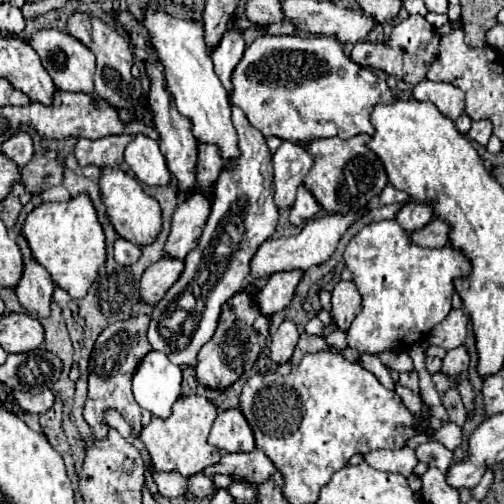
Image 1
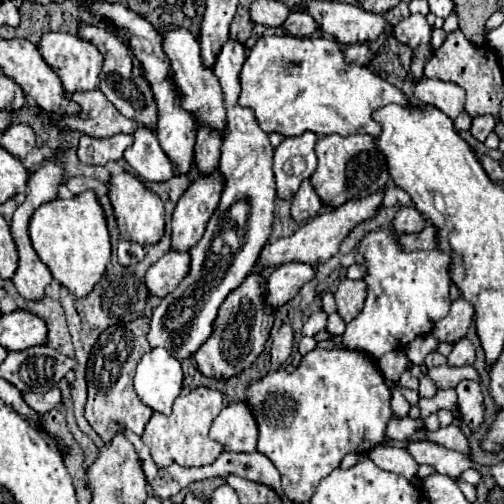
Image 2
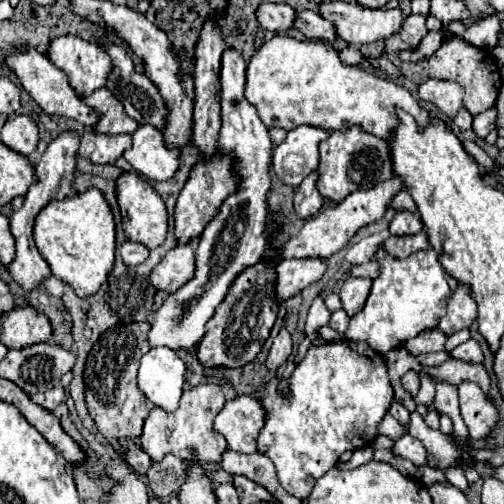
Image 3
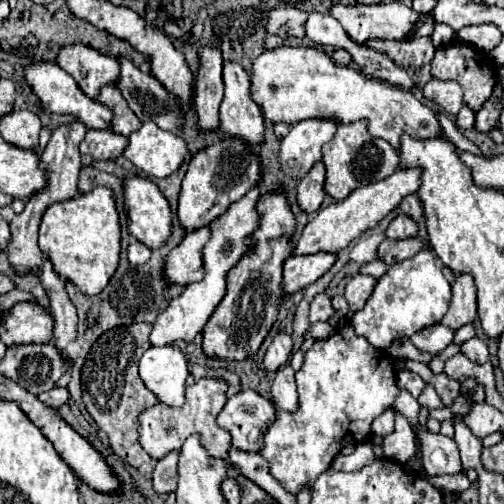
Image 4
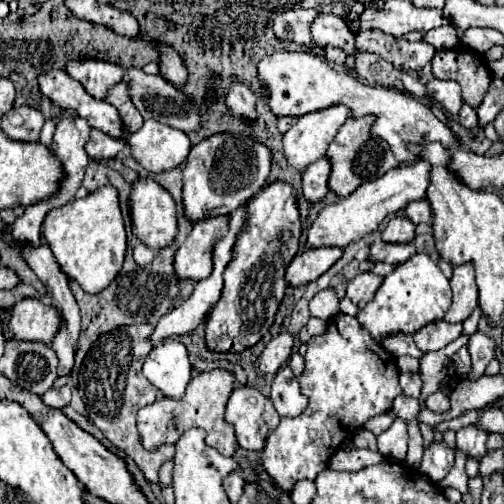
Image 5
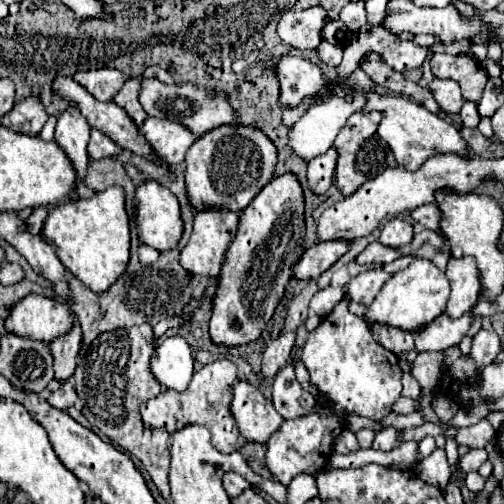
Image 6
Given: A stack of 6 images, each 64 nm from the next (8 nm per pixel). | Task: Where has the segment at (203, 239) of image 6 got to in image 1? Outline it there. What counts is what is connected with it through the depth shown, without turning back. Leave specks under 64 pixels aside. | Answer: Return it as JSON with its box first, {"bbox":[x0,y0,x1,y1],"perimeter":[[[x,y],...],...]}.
{"bbox":[140,258,184,306],"perimeter":[[[162,258],[156,264],[152,264],[142,274],[140,300],[150,306],[156,306],[162,300],[162,296],[168,292],[168,288],[178,280],[182,270],[184,270],[184,262],[174,258]]]}

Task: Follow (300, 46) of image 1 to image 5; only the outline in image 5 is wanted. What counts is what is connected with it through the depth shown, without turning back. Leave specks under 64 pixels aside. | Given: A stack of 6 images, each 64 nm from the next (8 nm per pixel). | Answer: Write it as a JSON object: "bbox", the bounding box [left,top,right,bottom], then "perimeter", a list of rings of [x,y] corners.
{"bbox":[258,52,458,164],"perimeter":[[[274,52],[264,56],[258,62],[258,80],[266,90],[266,100],[274,116],[304,116],[308,112],[320,112],[332,108],[332,104],[344,104],[350,110],[352,118],[362,118],[374,114],[376,122],[372,124],[372,136],[386,140],[392,146],[394,156],[404,164],[414,164],[416,158],[406,150],[408,142],[428,144],[440,142],[446,148],[458,146],[454,132],[444,126],[432,110],[418,102],[414,96],[394,88],[370,86],[358,80],[350,70],[334,70],[324,58],[312,52]]]}

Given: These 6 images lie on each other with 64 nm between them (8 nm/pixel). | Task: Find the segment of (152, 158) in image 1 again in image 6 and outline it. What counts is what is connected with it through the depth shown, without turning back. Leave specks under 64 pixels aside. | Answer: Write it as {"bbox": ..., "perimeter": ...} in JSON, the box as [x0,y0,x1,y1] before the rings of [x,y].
{"bbox":[140,118,196,166],"perimeter":[[[146,118],[140,126],[140,134],[148,140],[152,152],[168,166],[182,164],[184,154],[196,140],[196,136],[182,124],[158,118]]]}

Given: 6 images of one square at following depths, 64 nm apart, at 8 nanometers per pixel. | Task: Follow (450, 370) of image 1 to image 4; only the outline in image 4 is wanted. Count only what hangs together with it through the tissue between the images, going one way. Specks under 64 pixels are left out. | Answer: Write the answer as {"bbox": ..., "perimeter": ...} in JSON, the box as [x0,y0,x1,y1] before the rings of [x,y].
{"bbox":[460,338,488,362],"perimeter":[[[470,338],[468,342],[464,342],[460,346],[460,352],[470,358],[472,362],[482,362],[482,358],[486,356],[488,358],[488,350],[486,350],[486,344],[480,340],[480,338]]]}

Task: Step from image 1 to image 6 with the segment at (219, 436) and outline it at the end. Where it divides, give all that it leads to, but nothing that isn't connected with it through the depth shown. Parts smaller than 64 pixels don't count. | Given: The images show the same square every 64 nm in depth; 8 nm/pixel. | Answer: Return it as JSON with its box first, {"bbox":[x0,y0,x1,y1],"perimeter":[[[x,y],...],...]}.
{"bbox":[230,382,282,444],"perimeter":[[[248,382],[234,384],[234,398],[230,406],[232,418],[238,424],[242,438],[248,444],[266,444],[268,438],[282,424],[282,416],[274,410],[272,402]]]}

